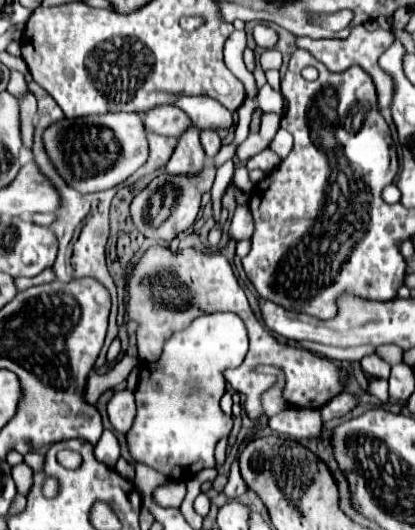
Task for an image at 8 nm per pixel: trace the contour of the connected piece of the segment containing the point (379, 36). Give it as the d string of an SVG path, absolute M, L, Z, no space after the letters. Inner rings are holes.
M363 25L361 27L355 27L351 31L351 37L347 39L311 39L311 37L297 37L295 41L297 49L305 49L309 51L315 59L319 59L331 73L343 73L347 71L349 67L357 65L361 67L371 79L373 79L373 85L375 85L375 91L377 91L377 105L379 105L379 111L385 119L389 119L389 103L391 103L391 81L387 81L385 73L379 69L377 65L377 59L379 55L387 49L387 45L391 45L391 31L367 31Z

